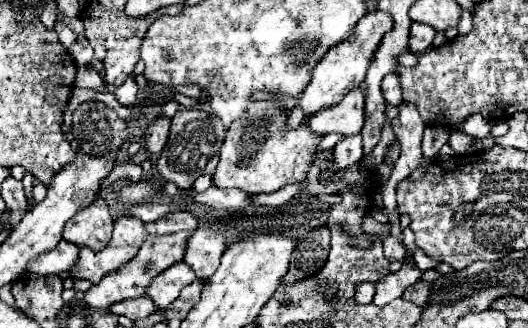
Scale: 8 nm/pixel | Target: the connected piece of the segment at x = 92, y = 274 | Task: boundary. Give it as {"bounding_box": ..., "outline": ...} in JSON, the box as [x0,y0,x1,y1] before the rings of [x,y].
{"bounding_box":[70,216,148,284],"outline":[[[122,216],[114,222],[114,232],[112,232],[112,242],[100,250],[94,252],[90,248],[80,250],[80,258],[76,266],[70,270],[72,278],[84,278],[90,280],[92,284],[98,284],[106,274],[112,274],[120,270],[126,262],[130,262],[136,256],[136,250],[144,244],[144,238],[148,238],[146,224],[140,222],[138,218],[128,218]]]}

